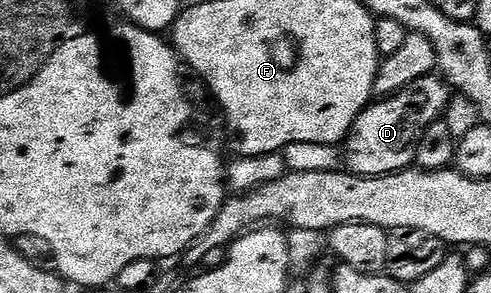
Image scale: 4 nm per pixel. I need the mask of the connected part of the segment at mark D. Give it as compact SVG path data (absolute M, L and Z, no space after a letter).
M427 75L424 79L418 79L415 83L407 86L406 91L399 91L395 95L389 95L372 102L357 117L357 121L351 127L351 134L345 140L345 148L347 147L346 170L353 175L368 177L393 175L397 171L408 170L415 163L417 145L421 141L421 137L425 137L425 129L429 129L429 125L440 122L441 116L447 110L448 98L448 84L435 75Z

